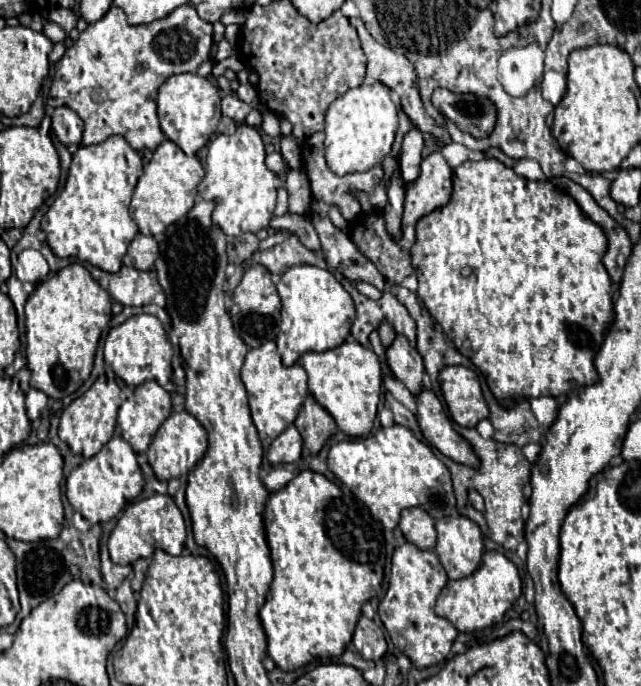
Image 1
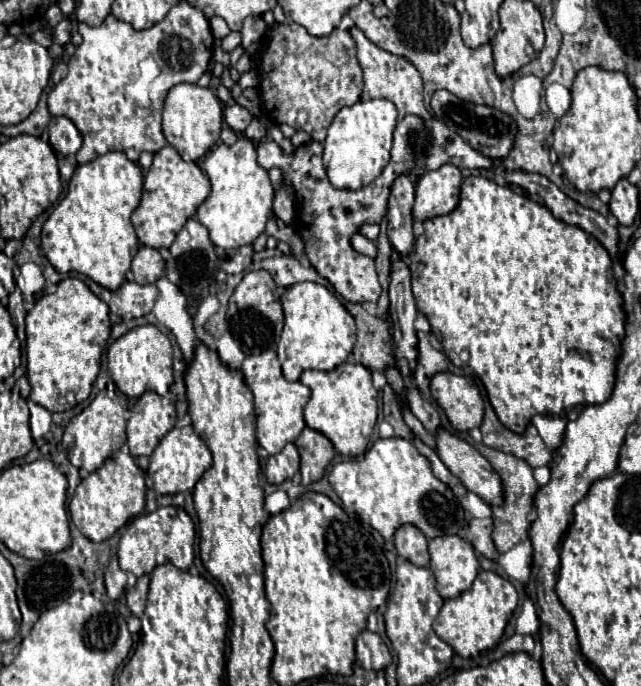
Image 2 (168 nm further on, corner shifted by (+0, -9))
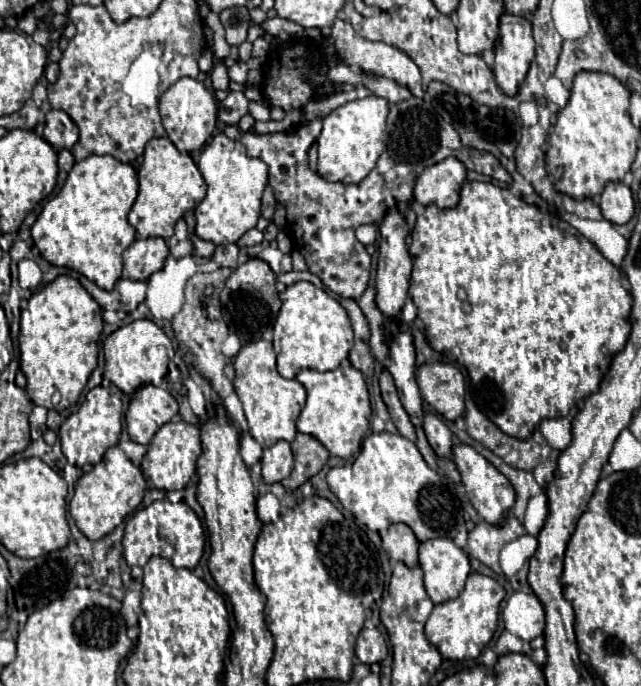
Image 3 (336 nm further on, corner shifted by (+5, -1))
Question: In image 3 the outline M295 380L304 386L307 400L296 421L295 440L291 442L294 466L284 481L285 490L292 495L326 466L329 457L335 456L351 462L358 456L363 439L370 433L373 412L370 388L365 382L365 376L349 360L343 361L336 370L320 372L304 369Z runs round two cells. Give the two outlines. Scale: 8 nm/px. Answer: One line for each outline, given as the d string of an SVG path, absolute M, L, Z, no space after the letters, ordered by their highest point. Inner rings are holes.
M347 360L336 370L320 372L304 369L297 374L295 380L304 386L307 395L304 408L296 421L297 433L316 438L328 450L330 457L335 456L346 462L353 461L360 453L363 439L371 428L373 406L365 376Z
M296 433L291 449L294 466L284 481L284 487L288 494L294 495L306 481L326 466L330 453L316 438L301 433Z

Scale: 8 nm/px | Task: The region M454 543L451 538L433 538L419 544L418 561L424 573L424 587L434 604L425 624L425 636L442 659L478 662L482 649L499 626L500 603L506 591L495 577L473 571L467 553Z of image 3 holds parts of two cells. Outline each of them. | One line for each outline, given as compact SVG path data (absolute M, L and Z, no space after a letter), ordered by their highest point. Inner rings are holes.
M433 538L419 544L418 561L424 573L424 587L434 605L458 598L472 571L467 553L454 543L451 538Z
M472 570L458 598L434 605L425 624L426 639L437 648L442 659L478 662L482 649L487 647L499 626L500 603L505 594L502 584L495 577L490 578Z

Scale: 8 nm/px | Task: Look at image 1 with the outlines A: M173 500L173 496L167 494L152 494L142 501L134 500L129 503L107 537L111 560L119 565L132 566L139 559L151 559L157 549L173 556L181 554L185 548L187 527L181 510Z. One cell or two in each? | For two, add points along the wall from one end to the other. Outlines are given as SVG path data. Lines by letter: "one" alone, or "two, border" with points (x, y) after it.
A: one

